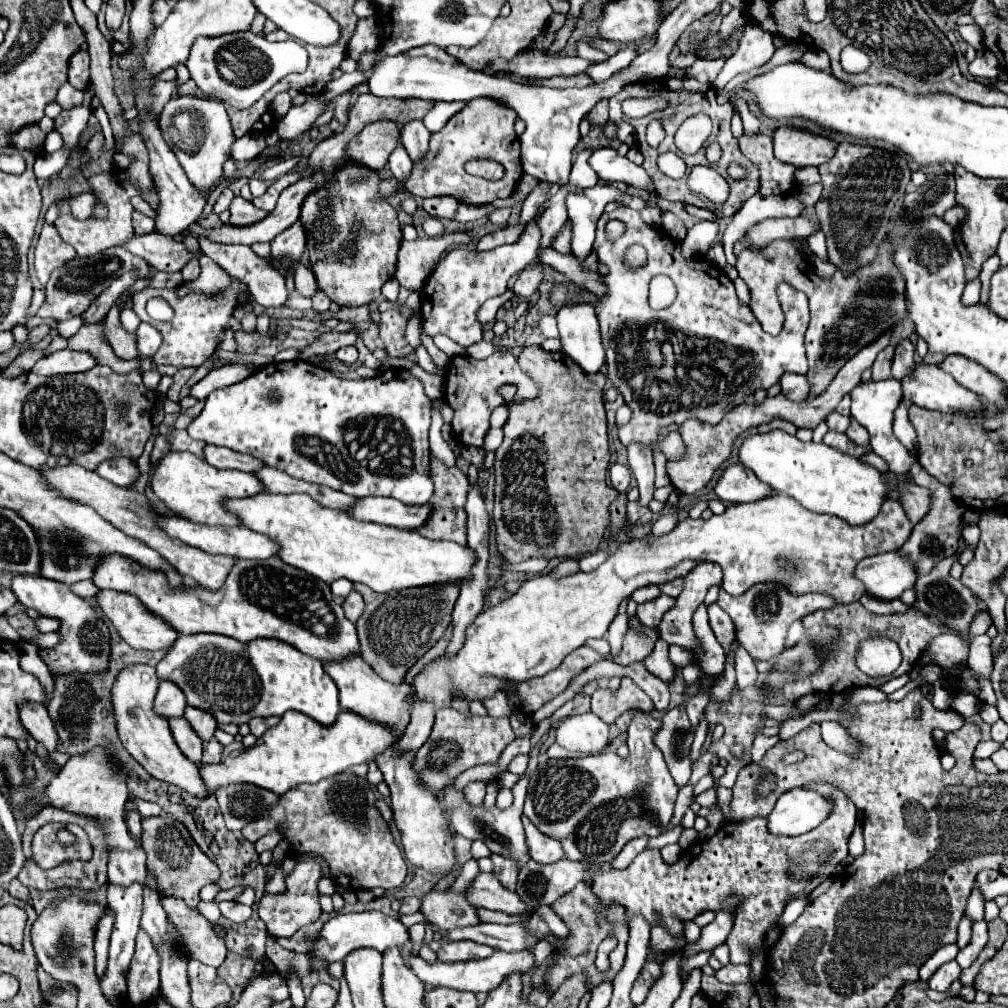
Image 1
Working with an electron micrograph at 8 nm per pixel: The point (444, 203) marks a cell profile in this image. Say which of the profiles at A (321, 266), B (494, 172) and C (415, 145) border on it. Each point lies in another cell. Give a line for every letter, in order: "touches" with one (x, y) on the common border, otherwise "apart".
A: apart
B: apart
C: apart

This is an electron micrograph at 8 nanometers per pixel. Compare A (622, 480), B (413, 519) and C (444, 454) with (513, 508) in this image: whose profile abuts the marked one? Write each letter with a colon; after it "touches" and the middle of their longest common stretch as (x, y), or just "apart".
A: touches (612, 485)
B: apart
C: apart

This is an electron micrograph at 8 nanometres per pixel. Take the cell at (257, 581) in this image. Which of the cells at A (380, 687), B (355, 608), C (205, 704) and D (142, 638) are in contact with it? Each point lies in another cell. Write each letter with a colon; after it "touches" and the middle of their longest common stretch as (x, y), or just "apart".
A: touches (340, 659)
B: touches (345, 615)
C: touches (256, 639)
D: touches (145, 605)

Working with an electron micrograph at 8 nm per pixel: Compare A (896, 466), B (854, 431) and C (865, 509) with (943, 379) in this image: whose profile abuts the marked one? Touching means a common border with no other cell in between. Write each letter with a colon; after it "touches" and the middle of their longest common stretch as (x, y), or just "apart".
A: touches (902, 389)
B: apart
C: apart

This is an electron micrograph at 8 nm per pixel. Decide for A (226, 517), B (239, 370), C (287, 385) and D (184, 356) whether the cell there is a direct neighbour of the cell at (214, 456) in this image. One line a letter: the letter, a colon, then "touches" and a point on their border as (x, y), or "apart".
A: touches (227, 469)
B: apart
C: touches (238, 452)
D: apart

